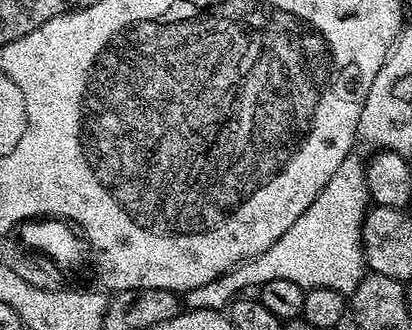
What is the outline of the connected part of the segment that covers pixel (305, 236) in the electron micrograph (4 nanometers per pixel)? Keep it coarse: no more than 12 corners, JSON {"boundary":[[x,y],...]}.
{"boundary":[[356,155],[290,231],[252,260],[184,290],[224,311],[244,287],[290,279],[350,295],[366,275],[370,208]]}

